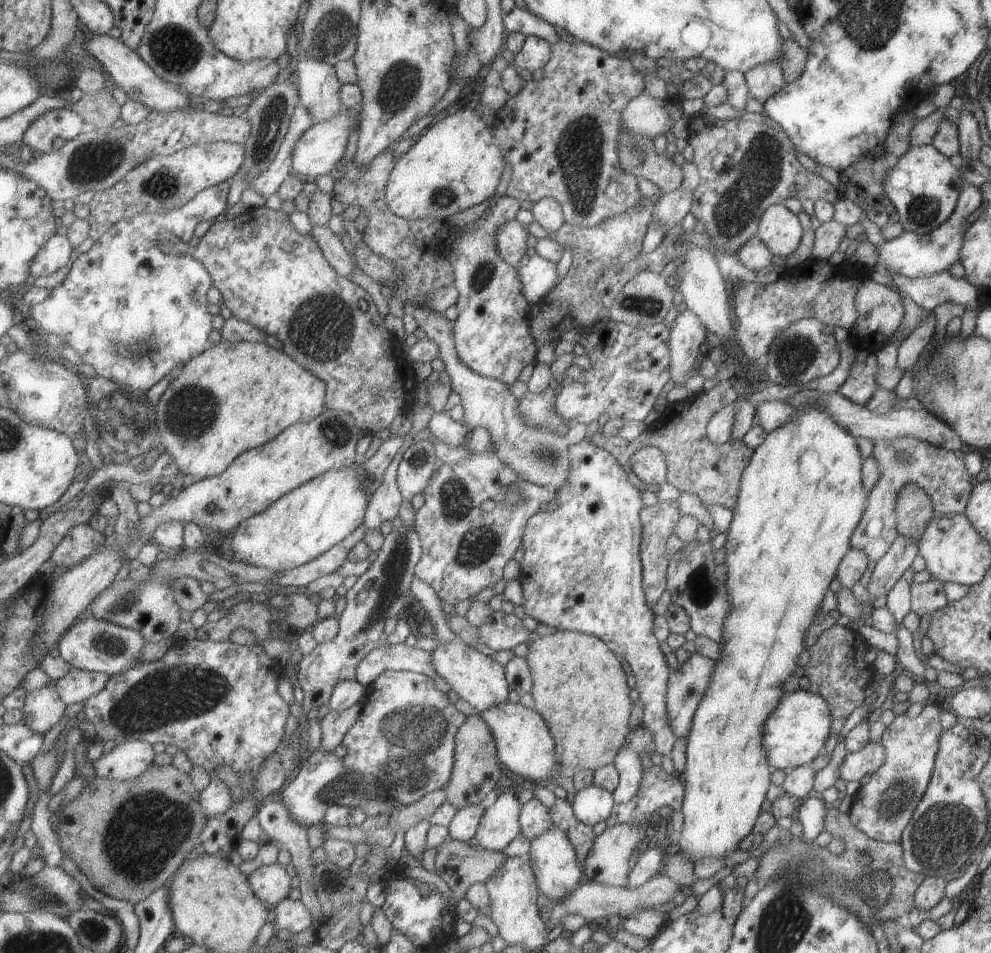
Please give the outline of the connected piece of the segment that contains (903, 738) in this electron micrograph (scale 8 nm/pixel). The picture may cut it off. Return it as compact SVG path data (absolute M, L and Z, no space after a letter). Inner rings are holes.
M941 702L924 705L915 718L907 715L896 717L885 727L880 743L884 750L884 761L859 785L851 796L850 809L847 811L850 823L869 838L882 843L899 843L900 834L910 821L913 810L925 792L937 754L939 735L944 731L940 725L940 714L943 711Z

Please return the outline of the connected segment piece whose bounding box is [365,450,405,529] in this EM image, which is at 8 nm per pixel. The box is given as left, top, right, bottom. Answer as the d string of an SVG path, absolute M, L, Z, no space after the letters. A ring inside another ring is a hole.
M398 452L384 474L383 484L374 492L366 514L365 526L369 529L381 528L383 522L399 516L404 496L398 485L398 468L404 452Z

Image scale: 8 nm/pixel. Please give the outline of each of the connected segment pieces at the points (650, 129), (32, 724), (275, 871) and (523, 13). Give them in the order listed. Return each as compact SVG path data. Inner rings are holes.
M645 90L638 97L632 98L622 110L623 129L633 134L642 134L655 138L664 134L673 126L674 121L667 115L664 101L655 100Z
M50 682L44 687L27 693L21 708L24 712L23 723L32 731L47 734L56 721L63 718L66 702L57 692L55 684Z
M279 862L257 867L248 878L255 894L271 908L283 902L291 892L291 876Z
M514 7L509 12L504 12L504 23L509 33L522 32L526 35L535 35L552 45L560 41L557 35L558 28L529 10Z

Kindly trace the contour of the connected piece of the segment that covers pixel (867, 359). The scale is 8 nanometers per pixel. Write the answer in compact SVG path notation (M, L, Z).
M856 350L854 360L849 368L849 374L836 392L854 403L864 405L879 386L874 380L874 374L879 378L877 370L875 355L865 350Z

